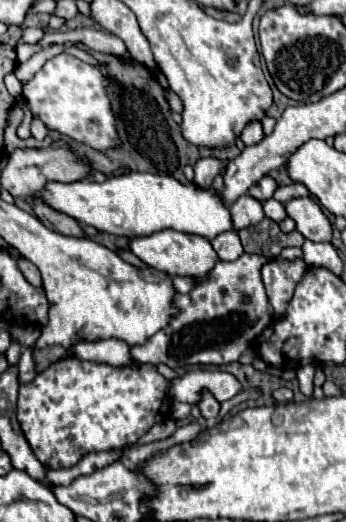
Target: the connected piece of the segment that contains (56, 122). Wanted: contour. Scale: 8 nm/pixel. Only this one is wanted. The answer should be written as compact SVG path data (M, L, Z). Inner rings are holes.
M59 54L45 62L45 66L23 84L23 100L33 116L37 116L49 130L59 132L75 142L85 142L95 150L119 148L117 120L107 94L111 78L99 72L99 68L85 64L71 54Z

